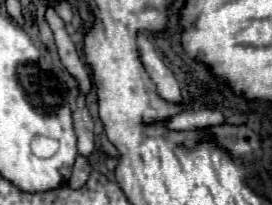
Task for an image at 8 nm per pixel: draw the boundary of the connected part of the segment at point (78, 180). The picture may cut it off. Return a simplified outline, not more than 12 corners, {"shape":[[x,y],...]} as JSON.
{"shape":[[78,156],[68,184],[84,186],[90,172],[90,160]]}

